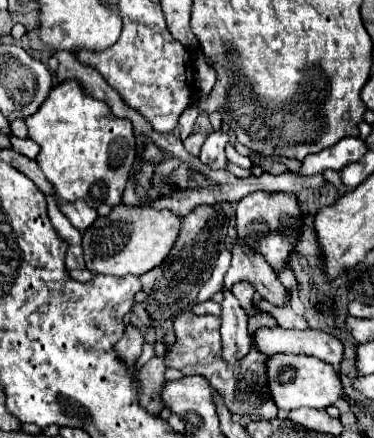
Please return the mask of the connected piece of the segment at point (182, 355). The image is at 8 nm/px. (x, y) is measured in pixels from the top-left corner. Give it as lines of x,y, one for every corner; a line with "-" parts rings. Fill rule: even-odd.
182,312
174,320
174,330
176,330
176,344
166,354
166,366
168,368
180,370
184,376
202,374
216,388
216,392
224,398
224,404
228,406
228,410
232,414
240,414
240,416
254,414
256,418
276,418
278,416
278,406
272,402
272,396
268,396
268,380
266,380
266,360
268,360
268,356
266,354
262,354
260,350
256,350
256,346
252,346
252,350
240,362
236,362
236,364
234,362
232,364
224,362
222,342
220,342
220,318
218,316
196,316
192,312

